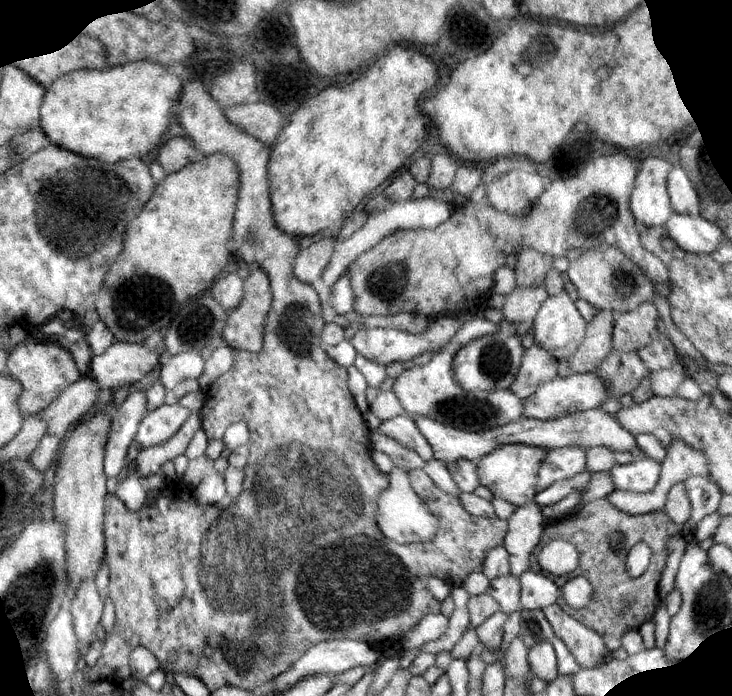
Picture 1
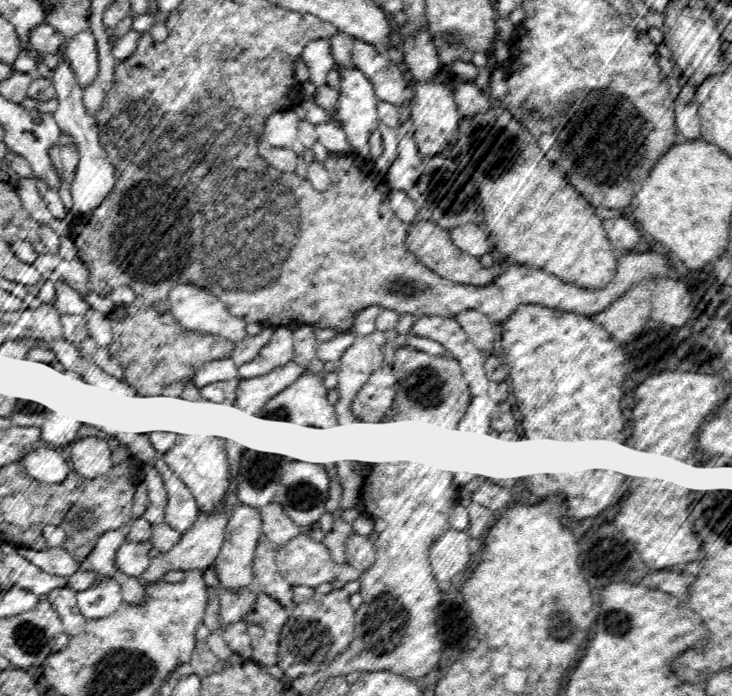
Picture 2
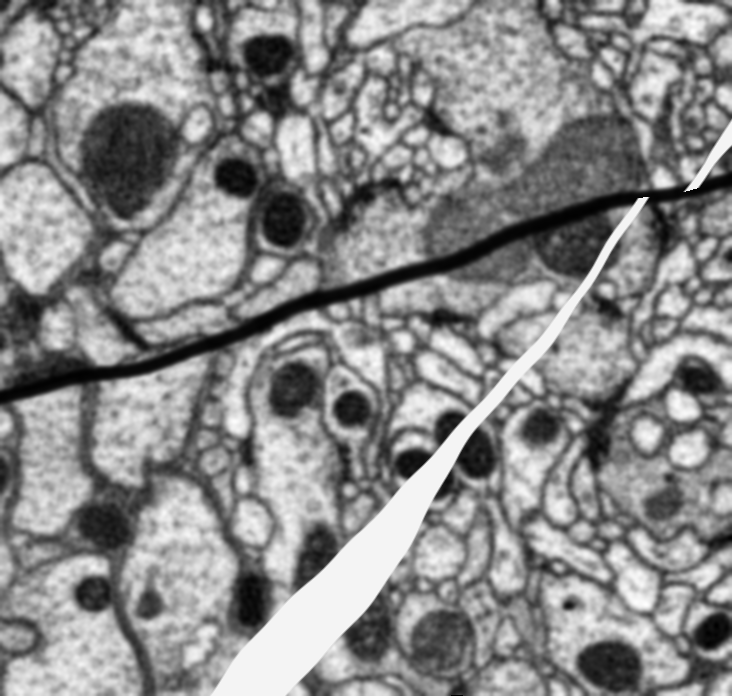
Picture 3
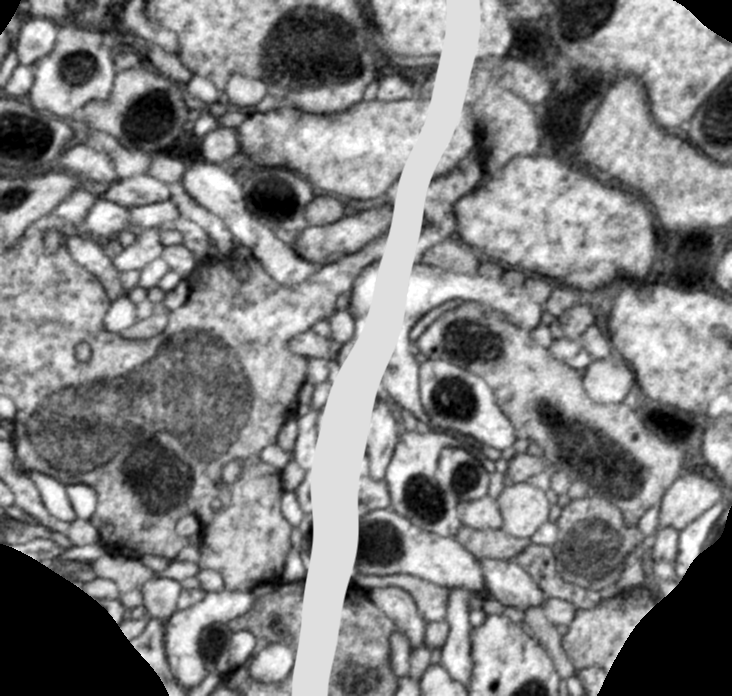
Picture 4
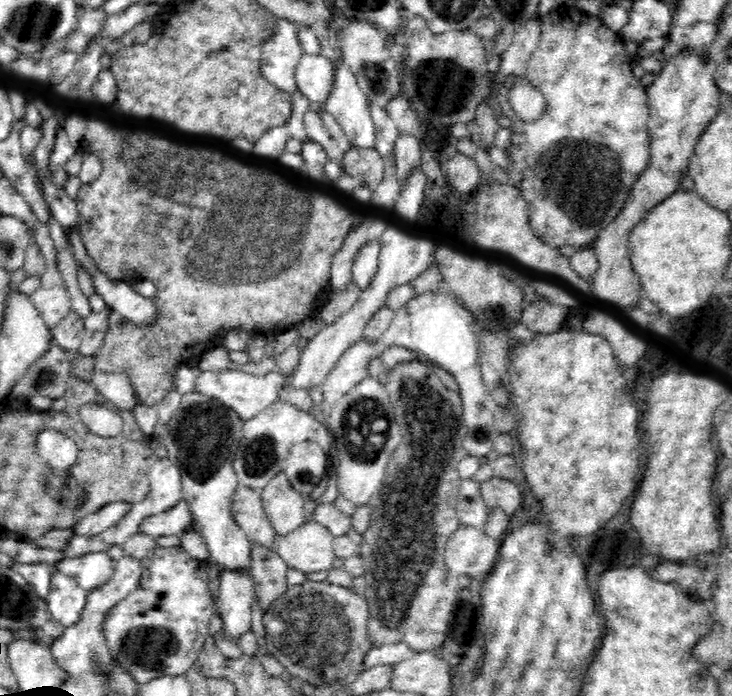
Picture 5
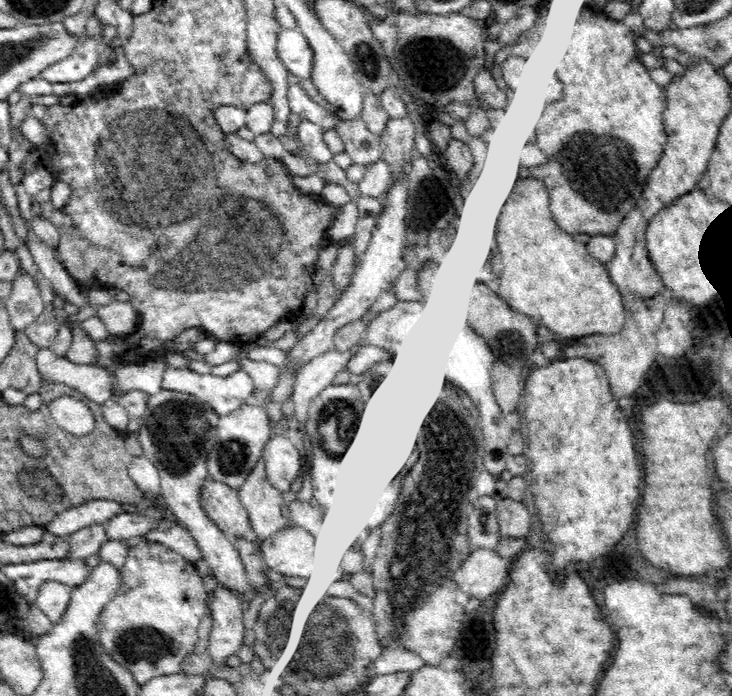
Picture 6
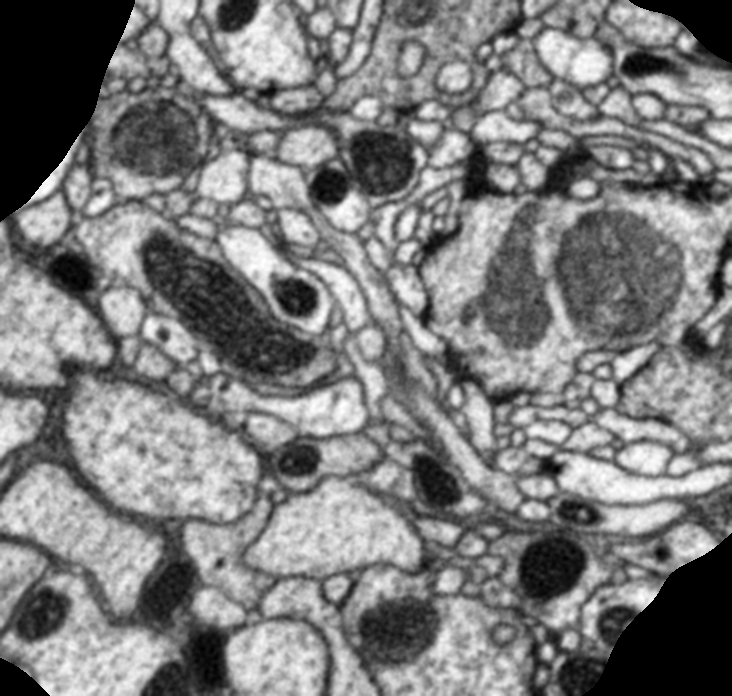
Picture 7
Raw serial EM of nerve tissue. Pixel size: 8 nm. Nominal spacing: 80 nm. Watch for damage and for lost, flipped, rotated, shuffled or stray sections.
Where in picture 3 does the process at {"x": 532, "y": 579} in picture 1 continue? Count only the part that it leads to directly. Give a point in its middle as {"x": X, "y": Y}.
{"x": 679, "y": 406}

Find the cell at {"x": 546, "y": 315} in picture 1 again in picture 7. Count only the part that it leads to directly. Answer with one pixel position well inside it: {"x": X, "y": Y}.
{"x": 224, "y": 181}

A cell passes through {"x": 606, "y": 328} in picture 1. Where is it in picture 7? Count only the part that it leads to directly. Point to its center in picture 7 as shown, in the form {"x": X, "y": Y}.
{"x": 307, "y": 147}

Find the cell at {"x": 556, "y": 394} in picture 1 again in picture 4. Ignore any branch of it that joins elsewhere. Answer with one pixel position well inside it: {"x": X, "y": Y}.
{"x": 508, "y": 582}

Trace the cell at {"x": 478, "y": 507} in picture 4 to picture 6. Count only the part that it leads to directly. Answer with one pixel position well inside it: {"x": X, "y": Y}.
{"x": 263, "y": 504}

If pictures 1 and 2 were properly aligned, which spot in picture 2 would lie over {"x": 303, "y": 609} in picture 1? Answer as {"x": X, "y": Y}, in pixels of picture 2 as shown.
{"x": 149, "y": 179}

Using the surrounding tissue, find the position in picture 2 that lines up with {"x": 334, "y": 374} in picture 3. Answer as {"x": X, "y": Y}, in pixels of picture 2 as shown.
{"x": 386, "y": 380}

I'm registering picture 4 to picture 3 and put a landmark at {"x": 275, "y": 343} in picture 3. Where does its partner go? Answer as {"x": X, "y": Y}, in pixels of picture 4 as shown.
{"x": 439, "y": 298}

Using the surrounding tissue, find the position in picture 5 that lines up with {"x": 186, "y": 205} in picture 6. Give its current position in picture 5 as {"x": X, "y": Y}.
{"x": 209, "y": 186}

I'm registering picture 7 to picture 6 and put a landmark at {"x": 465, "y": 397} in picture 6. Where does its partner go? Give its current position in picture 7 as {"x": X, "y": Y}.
{"x": 292, "y": 390}

